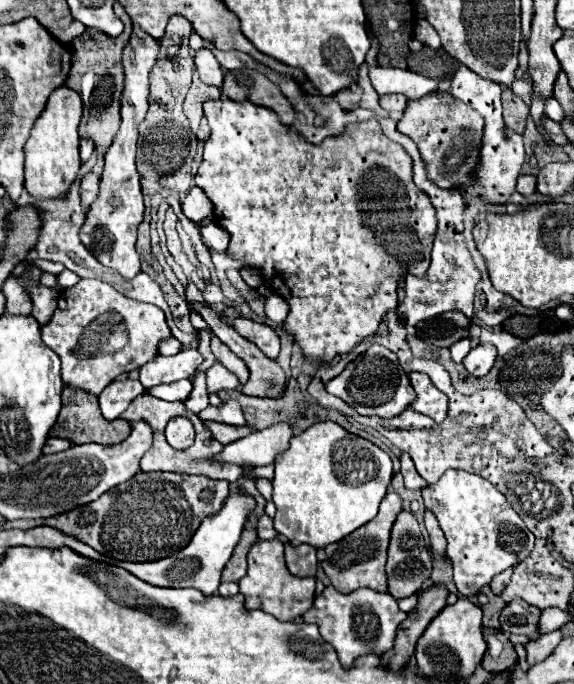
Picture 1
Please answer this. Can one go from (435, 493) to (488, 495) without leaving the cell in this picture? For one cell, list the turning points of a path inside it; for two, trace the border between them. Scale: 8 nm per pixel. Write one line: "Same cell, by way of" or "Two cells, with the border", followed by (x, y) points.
Same cell, by way of (471, 501)

